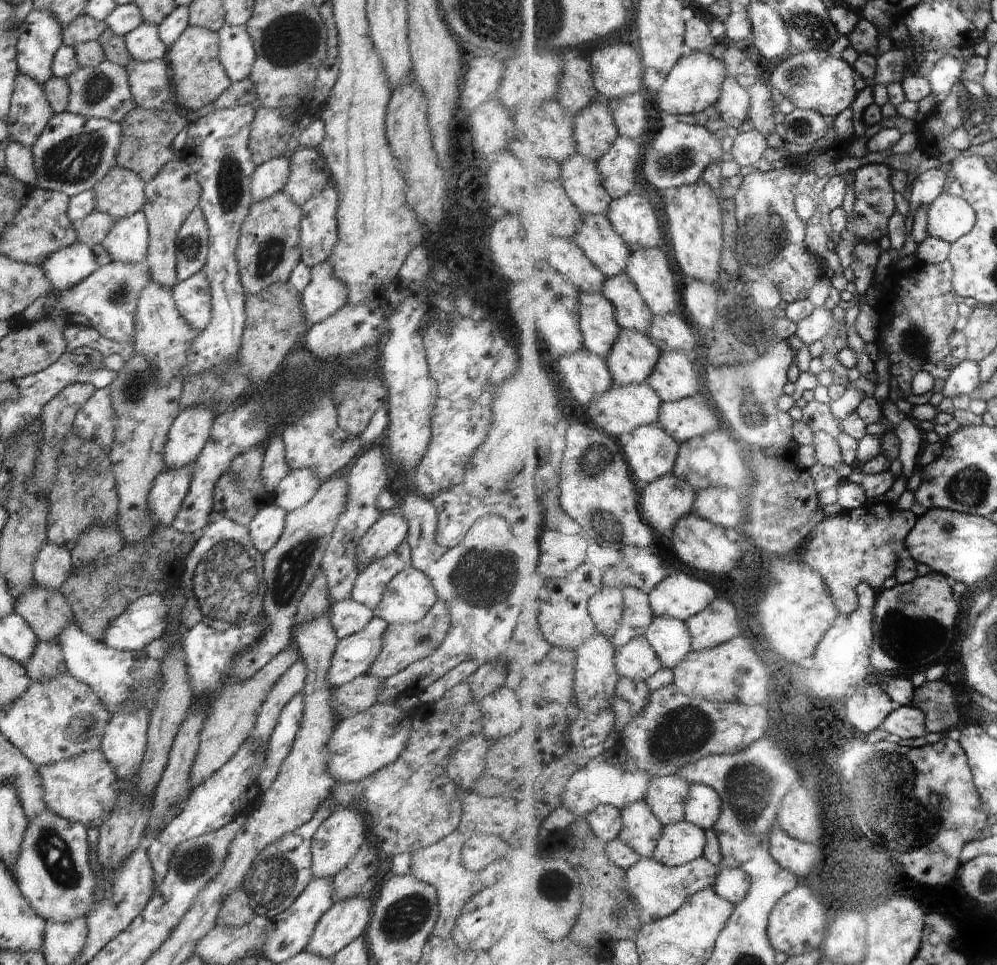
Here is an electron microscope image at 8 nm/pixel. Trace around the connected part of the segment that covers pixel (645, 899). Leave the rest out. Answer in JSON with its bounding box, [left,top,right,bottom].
[628,856,723,924]

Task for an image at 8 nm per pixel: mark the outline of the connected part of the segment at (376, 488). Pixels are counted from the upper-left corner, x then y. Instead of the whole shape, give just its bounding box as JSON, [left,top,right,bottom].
[322,446,390,601]

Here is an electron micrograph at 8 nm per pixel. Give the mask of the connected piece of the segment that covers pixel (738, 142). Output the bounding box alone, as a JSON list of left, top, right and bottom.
[728,129,768,167]

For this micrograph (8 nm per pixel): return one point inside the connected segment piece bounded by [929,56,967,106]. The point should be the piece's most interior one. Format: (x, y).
(948, 72)

